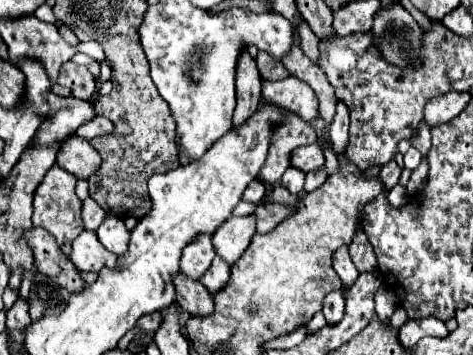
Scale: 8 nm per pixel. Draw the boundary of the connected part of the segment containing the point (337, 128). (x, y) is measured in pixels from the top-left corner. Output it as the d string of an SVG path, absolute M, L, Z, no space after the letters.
M339 101L337 113L335 113L331 129L329 129L333 147L335 147L337 153L343 153L345 147L347 147L347 137L349 137L347 131L349 131L349 109L347 109L347 105L343 101Z

